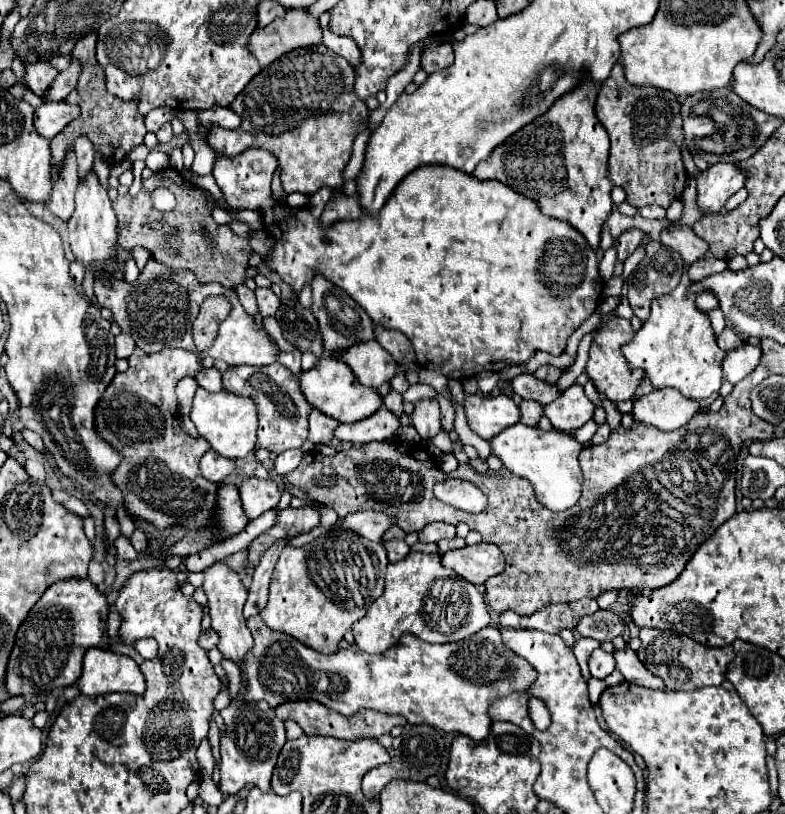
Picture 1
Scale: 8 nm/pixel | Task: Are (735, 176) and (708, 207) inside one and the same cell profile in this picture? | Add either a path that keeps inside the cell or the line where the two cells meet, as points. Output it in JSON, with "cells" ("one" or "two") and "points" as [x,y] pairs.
{"cells":"one","points":[[732,172],[713,195]]}

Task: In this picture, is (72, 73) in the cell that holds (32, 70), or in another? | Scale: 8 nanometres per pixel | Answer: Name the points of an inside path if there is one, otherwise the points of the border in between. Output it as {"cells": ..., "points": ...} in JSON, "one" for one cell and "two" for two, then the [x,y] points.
{"cells":"two","points":[[42,97],[44,95],[44,92],[46,92],[46,90],[50,87],[50,84],[52,84],[52,82],[56,79],[58,73]]}

